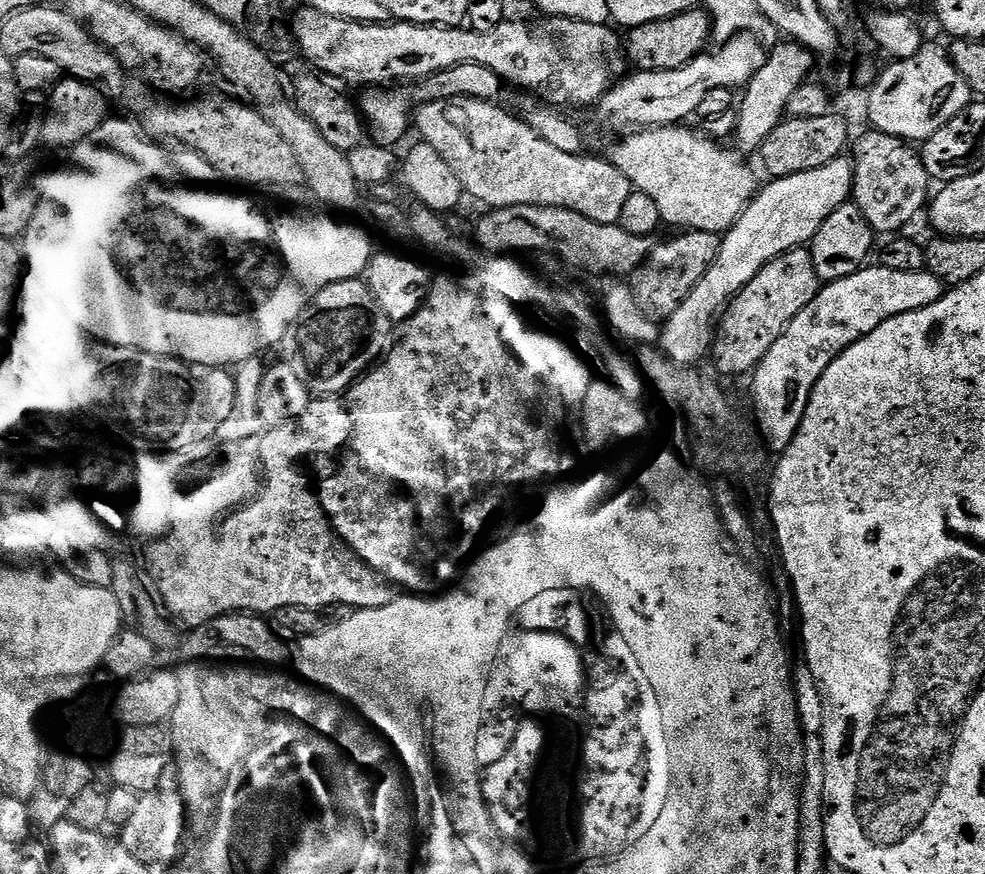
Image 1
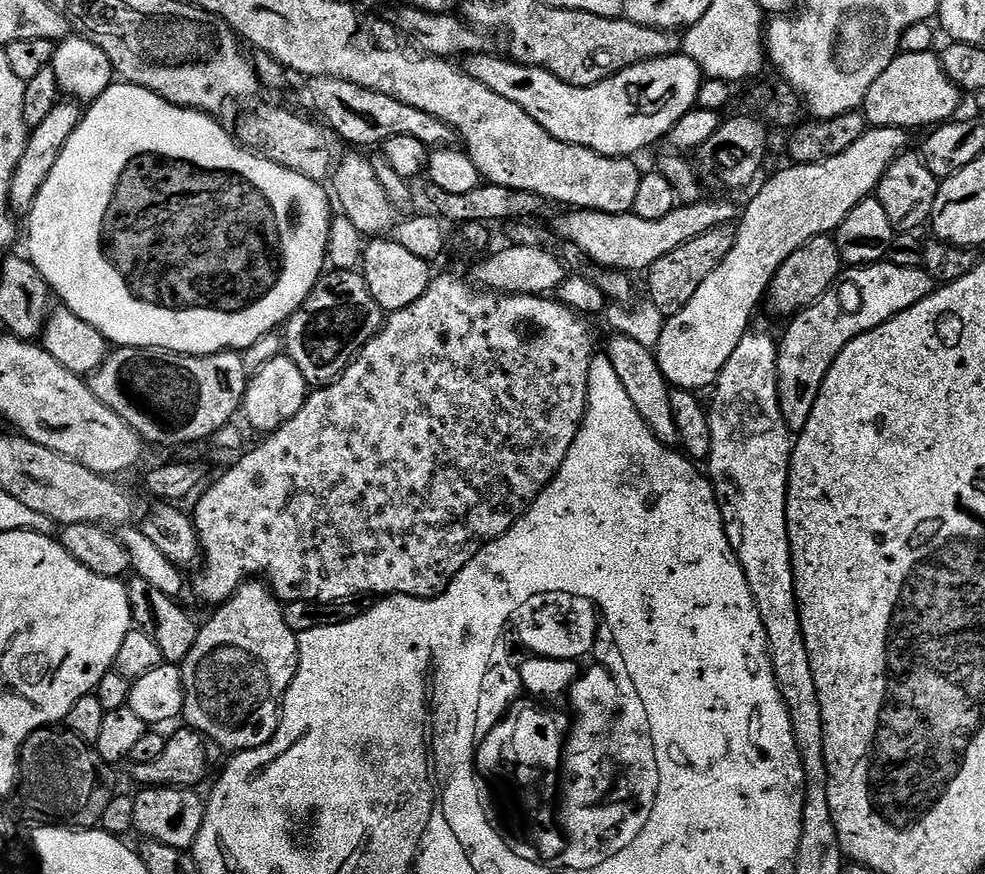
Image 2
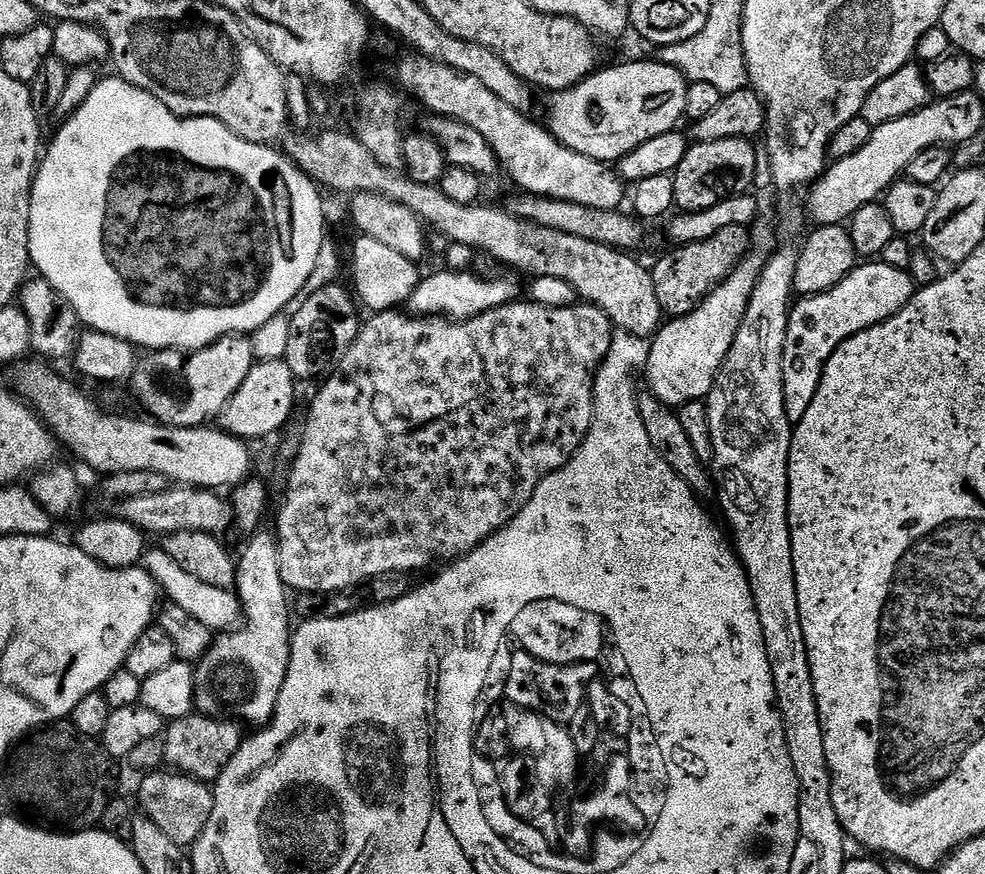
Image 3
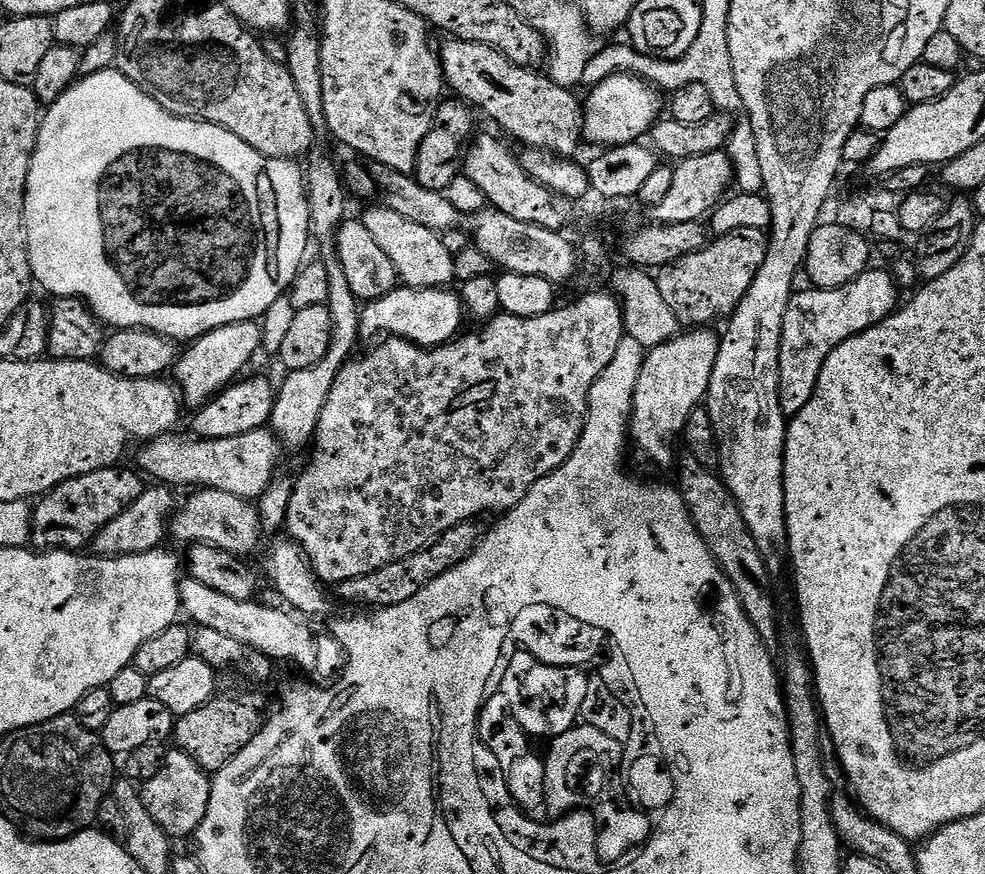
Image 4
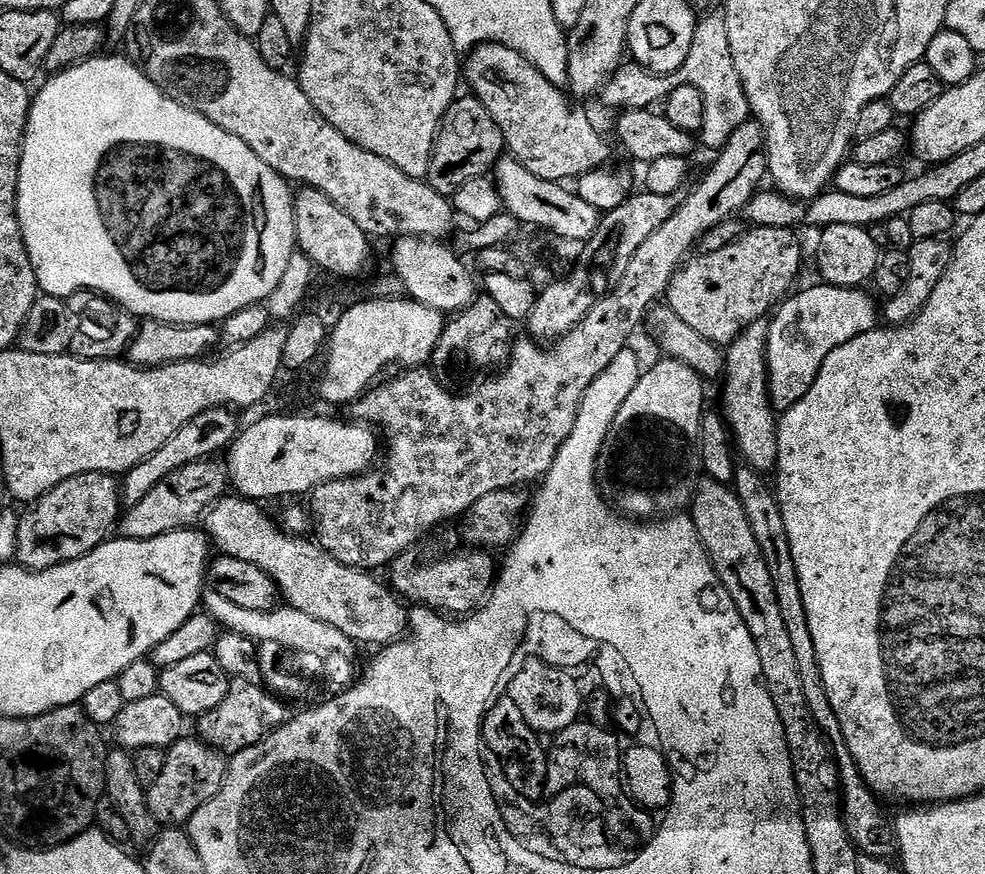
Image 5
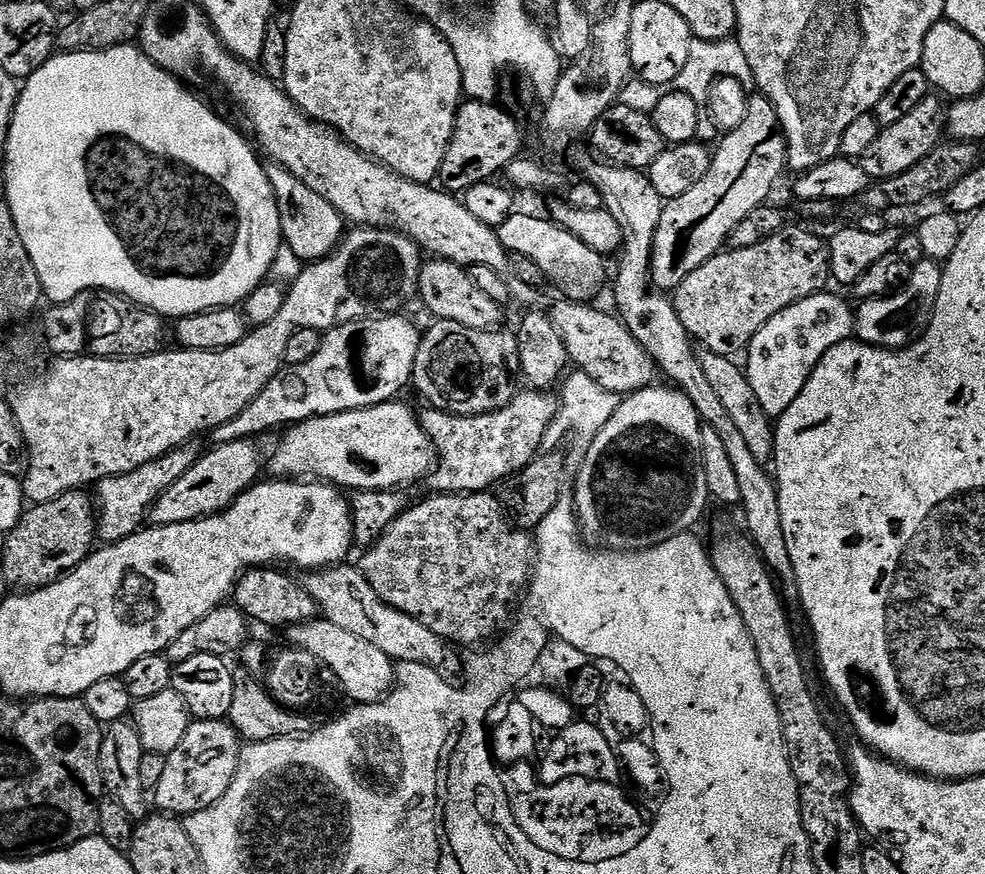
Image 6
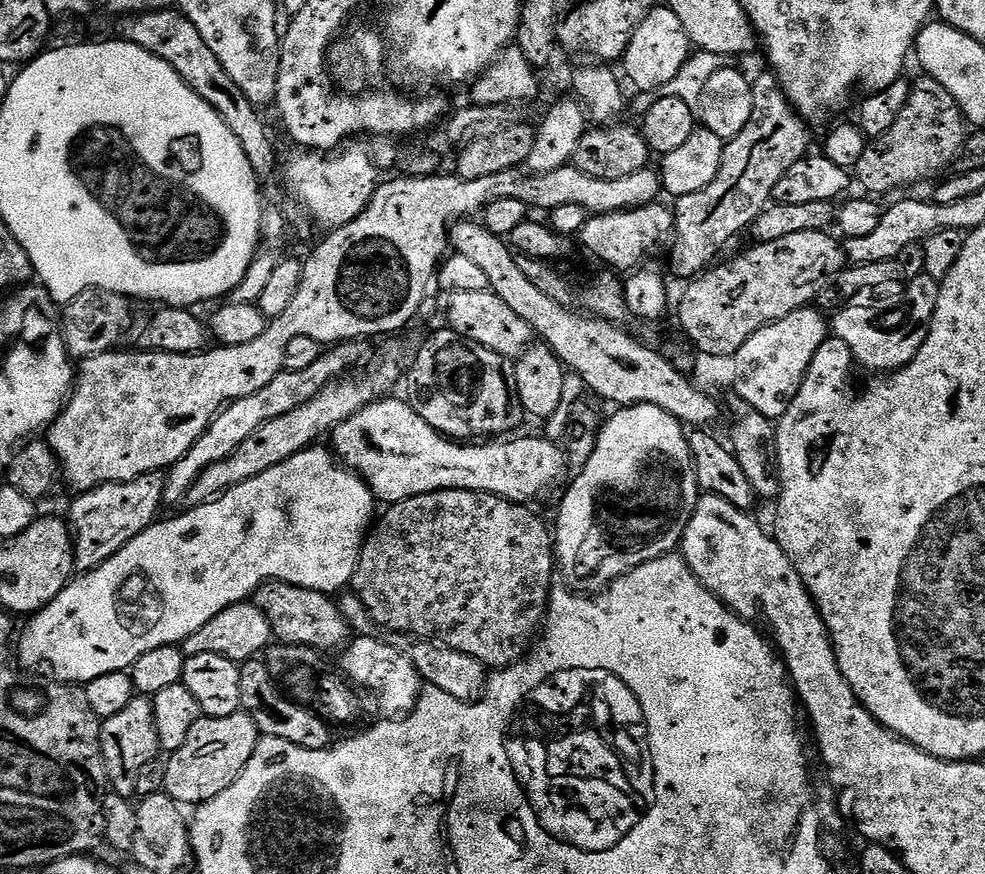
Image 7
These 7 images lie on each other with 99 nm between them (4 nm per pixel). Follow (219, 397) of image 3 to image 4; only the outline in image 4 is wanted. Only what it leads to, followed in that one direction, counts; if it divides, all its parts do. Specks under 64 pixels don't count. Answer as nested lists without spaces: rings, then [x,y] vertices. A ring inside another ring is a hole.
[[[255,320],[234,322],[230,326],[222,326],[210,330],[205,336],[199,336],[194,342],[183,349],[182,355],[174,365],[176,380],[174,384],[182,393],[182,400],[189,409],[195,410],[208,403],[224,391],[241,375],[240,372],[261,351],[263,330]]]

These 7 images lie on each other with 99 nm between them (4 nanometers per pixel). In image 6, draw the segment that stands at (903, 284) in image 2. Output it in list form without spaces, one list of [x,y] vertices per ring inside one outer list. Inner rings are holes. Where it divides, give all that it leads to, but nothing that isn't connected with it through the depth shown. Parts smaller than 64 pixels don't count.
[[[825,290],[814,296],[807,296],[794,302],[786,310],[774,314],[774,318],[770,318],[770,322],[766,322],[766,326],[762,326],[762,330],[758,330],[758,334],[754,334],[754,338],[748,343],[746,371],[750,390],[754,390],[758,403],[762,405],[762,410],[766,410],[768,416],[779,418],[786,410],[790,410],[790,402],[794,402],[794,398],[802,394],[802,386],[806,386],[810,374],[814,374],[826,350],[838,346],[843,340],[853,339],[856,326],[853,305],[848,305],[842,297],[831,296],[830,293],[831,291]]]

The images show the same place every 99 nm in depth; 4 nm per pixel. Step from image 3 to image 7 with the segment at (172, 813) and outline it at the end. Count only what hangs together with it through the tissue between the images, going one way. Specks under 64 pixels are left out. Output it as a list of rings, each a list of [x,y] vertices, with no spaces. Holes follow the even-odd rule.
[[[243,710],[226,718],[201,715],[200,720],[194,722],[194,730],[190,730],[190,738],[167,757],[163,792],[181,806],[199,806],[210,798],[218,798],[218,794],[227,790],[238,774],[242,774],[246,762],[252,760],[252,755],[258,751],[260,738],[259,730]]]

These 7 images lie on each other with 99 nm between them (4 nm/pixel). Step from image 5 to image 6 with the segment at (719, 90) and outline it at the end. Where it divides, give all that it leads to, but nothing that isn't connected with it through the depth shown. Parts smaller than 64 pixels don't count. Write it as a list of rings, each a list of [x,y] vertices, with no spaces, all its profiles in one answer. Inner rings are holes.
[[[693,37],[690,46],[690,59],[683,67],[682,74],[678,74],[673,82],[650,84],[639,78],[631,79],[620,92],[619,103],[638,110],[640,113],[650,114],[658,103],[669,94],[686,93],[698,103],[699,126],[697,139],[701,143],[712,144],[717,141],[720,131],[708,114],[708,98],[711,86],[720,78],[732,78],[740,81],[744,87],[753,85],[753,72],[742,54],[742,48],[734,38],[726,40],[704,40]]]

